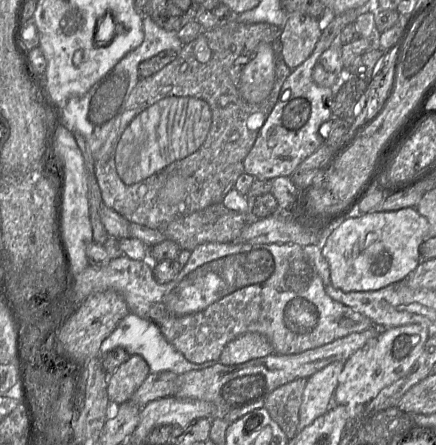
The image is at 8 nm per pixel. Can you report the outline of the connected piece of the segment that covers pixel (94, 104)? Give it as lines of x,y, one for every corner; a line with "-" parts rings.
144,16
142,19
143,22
143,32
144,32
144,39
143,42
140,46
138,46
137,48
135,48
134,50
130,51
129,53
127,53
113,68
111,68
106,74
104,74
88,91
87,93
85,93
83,96
80,97
74,97
68,100
68,102
65,104
65,106
62,108
62,112
63,112
63,121
62,124
64,124
66,126
66,128
72,132
72,133
79,133
81,135
84,136
86,142
87,142
87,146
90,150
90,152
93,154
93,159
94,159
94,154
97,153
100,148
104,145
104,143
106,142
106,140
108,139
112,129
114,128
116,122
121,118
123,112
125,111
126,108
126,103
128,101
128,98
133,90
133,88
136,86
137,82
139,81
140,77
139,77
139,64
144,61
147,60
155,55
157,55
158,53
160,53
161,51
164,50
174,50
174,51
179,51
182,46
183,43
182,41
179,39
177,32
176,31
167,31
165,29
163,29
162,27
160,27
158,24
156,24
149,16

